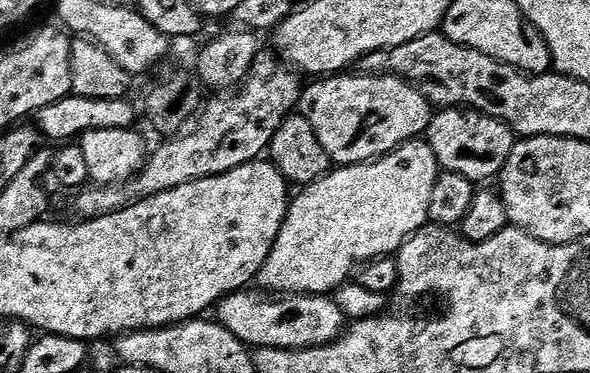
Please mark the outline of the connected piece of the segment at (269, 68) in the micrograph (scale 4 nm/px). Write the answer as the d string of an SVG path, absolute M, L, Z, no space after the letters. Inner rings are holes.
M262 53L253 61L248 76L236 87L237 95L230 102L225 96L213 96L210 102L208 99L199 118L201 123L193 131L162 141L162 146L148 155L141 173L131 182L137 196L150 198L196 178L231 172L231 168L258 161L268 151L283 120L298 109L303 89L302 79L280 57L270 54Z

